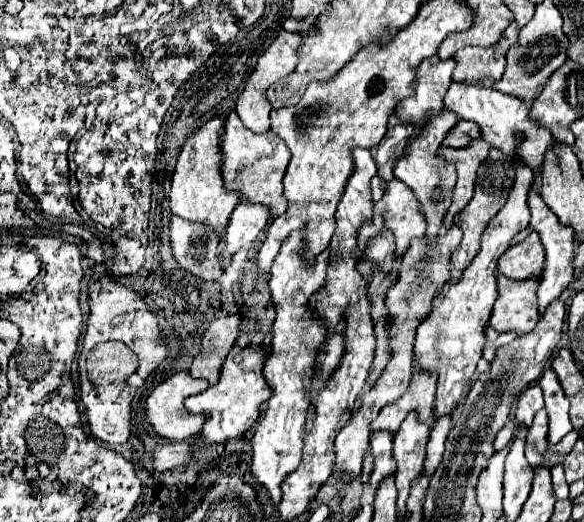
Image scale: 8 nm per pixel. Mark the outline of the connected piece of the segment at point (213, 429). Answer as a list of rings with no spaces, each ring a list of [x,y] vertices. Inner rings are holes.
[[[236,345],[236,347],[232,347],[232,351],[228,353],[226,363],[222,367],[220,381],[216,385],[208,387],[206,391],[186,399],[186,407],[190,409],[190,413],[206,413],[208,415],[208,421],[200,431],[206,445],[224,443],[228,439],[234,439],[254,425],[254,421],[260,415],[262,403],[266,403],[268,397],[272,395],[272,389],[266,383],[264,373],[262,373],[262,367],[268,357],[270,357],[268,345],[250,345],[250,347]]]

